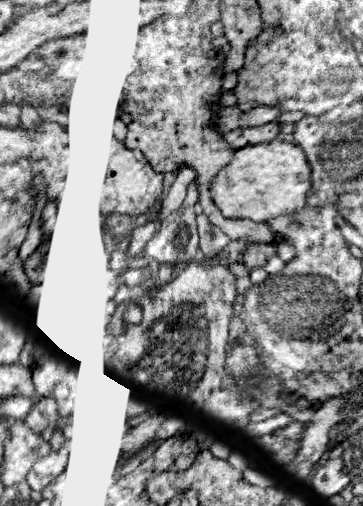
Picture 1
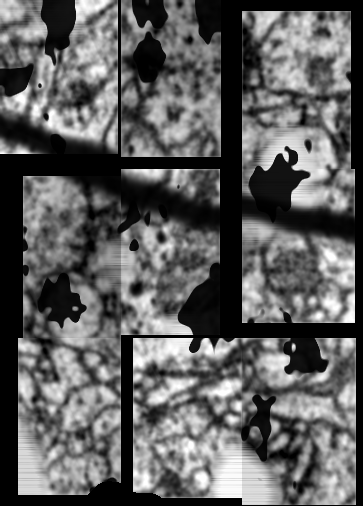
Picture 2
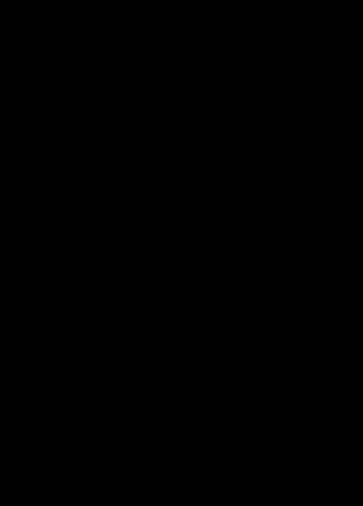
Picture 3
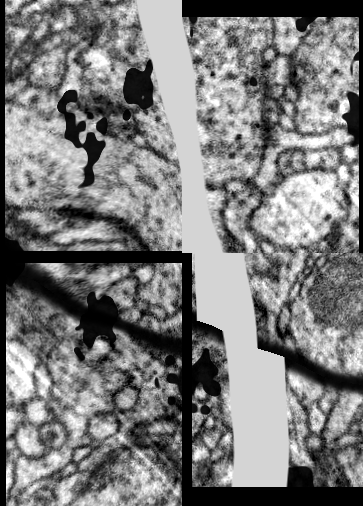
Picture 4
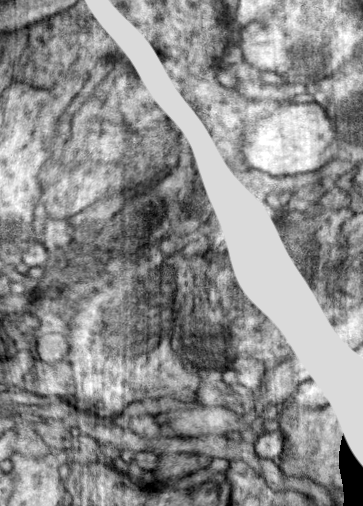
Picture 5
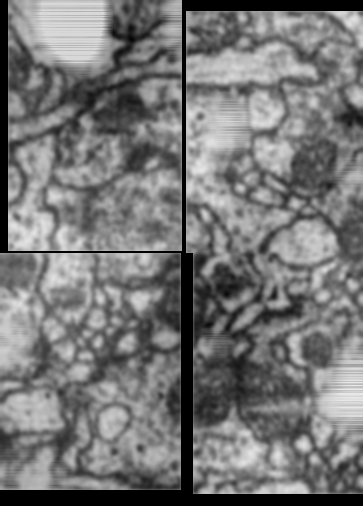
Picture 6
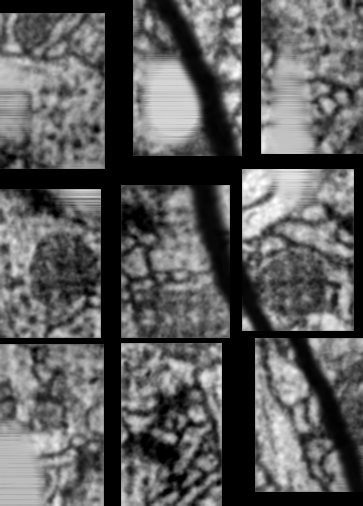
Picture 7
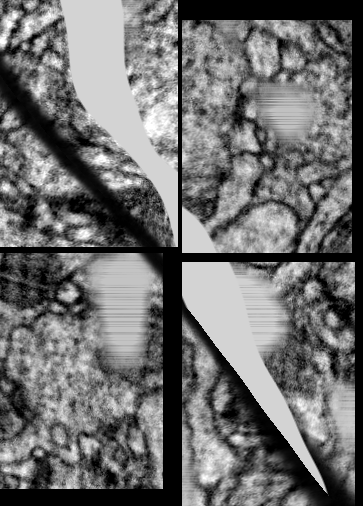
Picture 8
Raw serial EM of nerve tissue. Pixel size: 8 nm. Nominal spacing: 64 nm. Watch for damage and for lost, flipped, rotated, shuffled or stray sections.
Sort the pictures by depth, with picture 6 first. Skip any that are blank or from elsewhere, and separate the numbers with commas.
6, 5, 2, 1, 4, 7, 8

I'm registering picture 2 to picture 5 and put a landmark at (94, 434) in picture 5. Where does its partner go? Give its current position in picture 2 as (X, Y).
(196, 396)

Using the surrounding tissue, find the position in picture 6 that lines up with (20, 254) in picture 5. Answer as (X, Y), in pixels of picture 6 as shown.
(84, 320)

